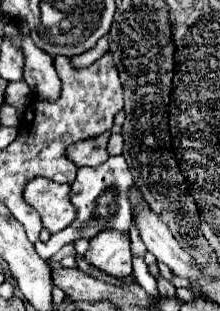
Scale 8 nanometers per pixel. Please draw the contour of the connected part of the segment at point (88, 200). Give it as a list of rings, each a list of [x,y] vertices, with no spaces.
[[[110,156],[104,164],[96,166],[96,168],[78,168],[78,176],[72,184],[72,202],[78,208],[78,216],[76,220],[64,228],[62,232],[54,234],[48,242],[36,242],[36,250],[38,254],[48,260],[52,258],[64,244],[74,242],[78,238],[86,238],[90,240],[92,236],[96,236],[98,232],[112,228],[112,230],[120,230],[120,232],[128,232],[130,230],[130,220],[132,220],[132,210],[130,210],[130,188],[134,186],[134,180],[130,176],[128,164],[124,156]]]

